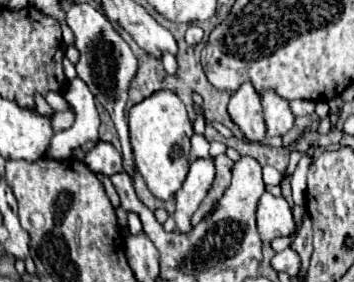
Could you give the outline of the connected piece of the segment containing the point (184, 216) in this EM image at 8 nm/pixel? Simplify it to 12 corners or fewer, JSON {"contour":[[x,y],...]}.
{"contour":[[195,159],[175,193],[177,231],[191,229],[191,215],[215,179],[213,159]]}

